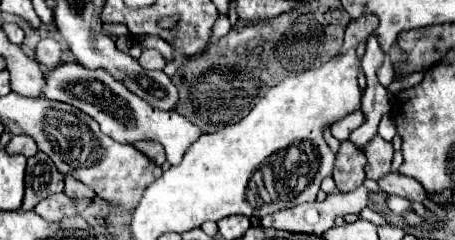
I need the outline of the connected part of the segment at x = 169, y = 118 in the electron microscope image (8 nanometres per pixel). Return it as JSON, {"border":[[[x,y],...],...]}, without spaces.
{"border":[[[61,64],[61,68],[51,70],[47,74],[47,90],[43,90],[43,96],[49,100],[67,102],[81,112],[89,114],[97,120],[101,126],[101,132],[111,136],[113,140],[121,144],[133,144],[137,140],[155,140],[165,148],[167,162],[171,166],[179,164],[183,154],[187,152],[187,146],[191,146],[199,136],[201,128],[185,120],[177,112],[165,112],[159,108],[151,108],[145,100],[129,92],[123,84],[119,84],[113,76],[109,76],[103,70],[87,70],[81,64]]]}

